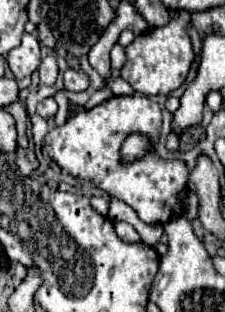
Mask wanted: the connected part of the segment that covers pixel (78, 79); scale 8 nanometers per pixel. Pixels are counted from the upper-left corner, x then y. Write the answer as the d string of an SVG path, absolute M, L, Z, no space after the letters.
M68 68L64 72L64 88L70 92L84 92L90 86L90 76L82 70Z

